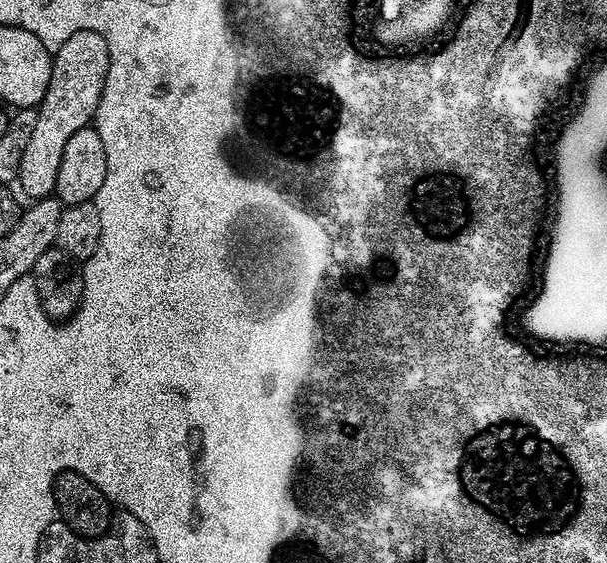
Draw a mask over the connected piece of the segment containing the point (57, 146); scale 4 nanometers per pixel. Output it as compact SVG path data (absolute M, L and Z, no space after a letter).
M96 31L73 33L73 37L65 40L54 52L49 89L37 108L39 116L37 125L33 125L33 133L29 133L29 145L25 145L25 153L21 153L17 187L28 195L28 200L45 199L54 192L65 141L69 141L77 129L88 126L94 120L108 73L109 49L105 45L105 37Z

